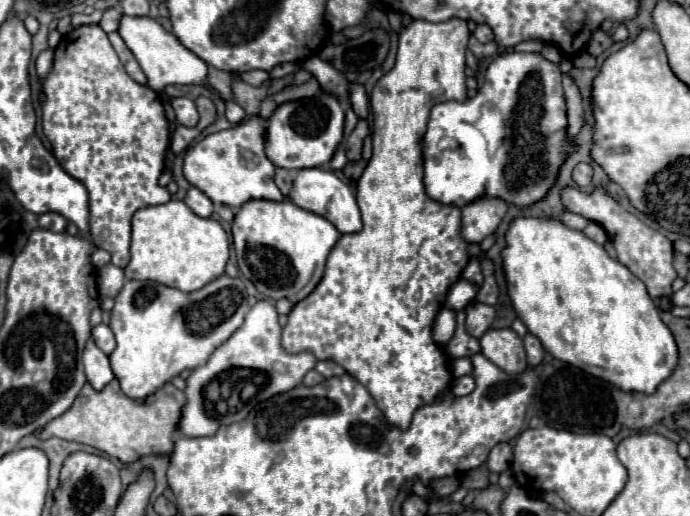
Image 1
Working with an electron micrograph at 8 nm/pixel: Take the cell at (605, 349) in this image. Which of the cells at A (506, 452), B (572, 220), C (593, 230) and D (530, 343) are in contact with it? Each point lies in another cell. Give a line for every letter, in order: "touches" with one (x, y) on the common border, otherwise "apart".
A: apart
B: touches (568, 226)
C: touches (592, 239)
D: touches (540, 341)

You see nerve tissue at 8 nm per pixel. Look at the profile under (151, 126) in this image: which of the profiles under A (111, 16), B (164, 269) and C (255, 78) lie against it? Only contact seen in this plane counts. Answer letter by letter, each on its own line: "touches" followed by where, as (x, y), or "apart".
A: touches (102, 28)
B: touches (130, 225)
C: apart

